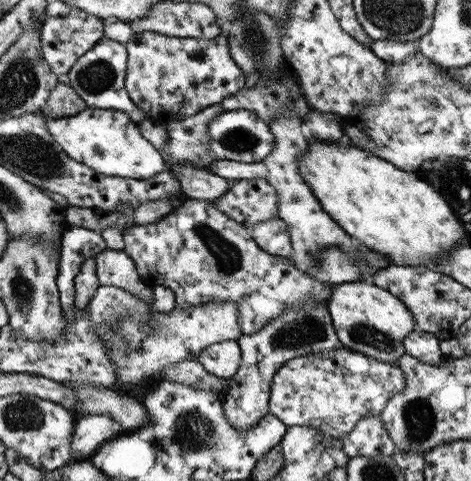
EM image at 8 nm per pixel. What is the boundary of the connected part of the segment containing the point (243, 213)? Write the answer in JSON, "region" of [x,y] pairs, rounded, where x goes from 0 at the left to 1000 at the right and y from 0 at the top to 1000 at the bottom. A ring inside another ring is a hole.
{"region":[[[569,372],[486,374],[484,399],[454,418],[456,430],[533,478],[539,466],[586,457],[590,401]]]}

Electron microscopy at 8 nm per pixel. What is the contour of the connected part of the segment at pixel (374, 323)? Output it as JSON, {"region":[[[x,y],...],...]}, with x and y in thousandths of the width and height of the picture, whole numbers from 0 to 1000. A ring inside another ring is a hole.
{"region":[[[783,582],[732,586],[705,595],[694,628],[711,688],[732,723],[830,759],[862,734],[856,709],[883,686],[881,661],[856,624],[828,605]]]}

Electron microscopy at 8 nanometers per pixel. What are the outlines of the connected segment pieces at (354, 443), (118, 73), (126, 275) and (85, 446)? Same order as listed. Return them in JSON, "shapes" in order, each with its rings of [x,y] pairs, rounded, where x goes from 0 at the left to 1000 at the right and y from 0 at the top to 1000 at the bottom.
{"shapes":[[[[786,863],[756,879],[754,892],[726,911],[728,933],[743,952],[792,950],[805,944],[834,946],[839,921],[817,894],[815,875],[807,863]]],[[[217,77],[195,104],[172,116],[149,141],[142,173],[183,212],[187,222],[221,229],[255,229],[274,237],[291,256],[314,245],[276,206],[265,181],[270,100],[246,83]]],[[[225,516],[200,538],[212,595],[255,597],[274,611],[295,615],[306,630],[327,630],[325,599],[301,586],[297,568],[289,563],[289,547],[263,522]]],[[[221,861],[163,867],[151,911],[153,960],[183,958],[204,944],[204,931],[257,906],[251,875]]]]}

